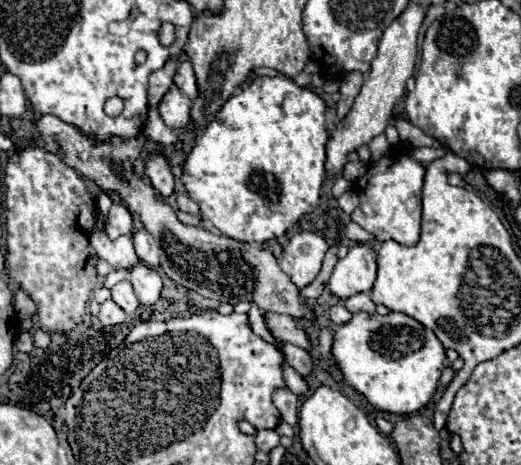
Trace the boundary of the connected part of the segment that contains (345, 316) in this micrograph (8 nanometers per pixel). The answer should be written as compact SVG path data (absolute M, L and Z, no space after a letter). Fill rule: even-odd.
M337 304L337 306L331 306L329 316L331 316L331 320L333 320L337 326L343 326L343 324L347 324L347 322L351 320L351 316L353 316L353 314L351 314L345 306Z

